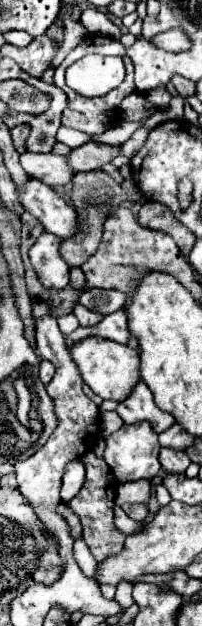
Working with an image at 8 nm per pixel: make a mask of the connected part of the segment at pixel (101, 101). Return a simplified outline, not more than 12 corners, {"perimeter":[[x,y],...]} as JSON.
{"perimeter":[[72,60],[54,72],[66,92],[62,126],[102,134],[118,122],[120,104],[136,92],[132,68],[116,90],[84,98],[64,82]]}

